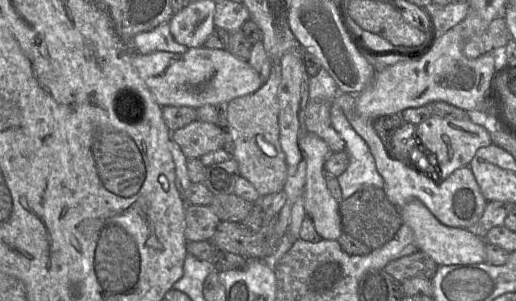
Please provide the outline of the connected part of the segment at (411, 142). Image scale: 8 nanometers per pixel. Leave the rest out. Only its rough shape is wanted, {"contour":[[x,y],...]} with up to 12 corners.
{"contour":[[403,122],[392,156],[423,174],[433,153],[417,126]]}

